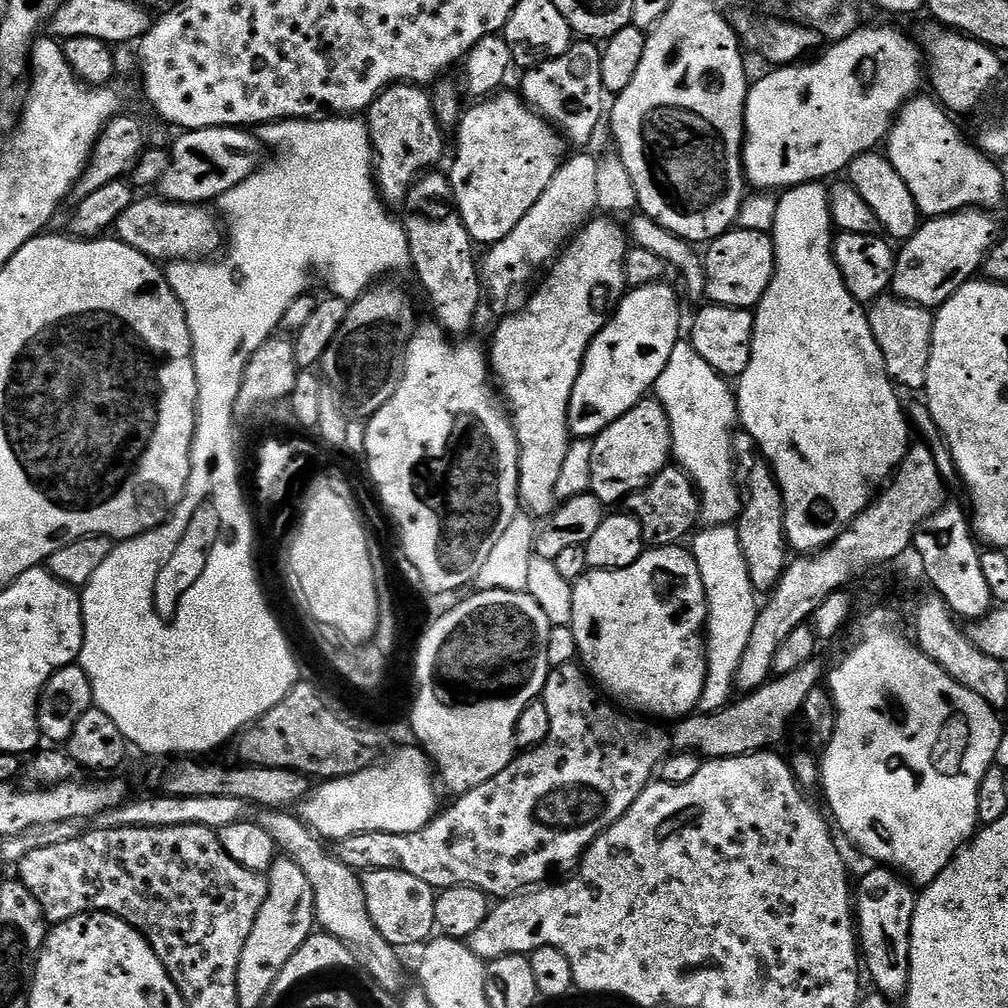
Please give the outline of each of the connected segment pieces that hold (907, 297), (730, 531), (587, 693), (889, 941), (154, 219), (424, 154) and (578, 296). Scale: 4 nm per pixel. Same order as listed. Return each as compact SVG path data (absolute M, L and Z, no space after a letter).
M965 208L963 212L951 212L949 216L934 216L925 219L920 229L903 241L902 247L896 252L896 272L892 275L891 295L899 300L917 304L929 310L935 310L953 296L964 284L973 279L983 269L984 259L992 249L994 238L1001 235L1002 229L989 211Z
M713 526L700 531L700 534L693 535L695 538L693 544L690 544L690 551L698 562L699 574L707 594L708 616L704 637L708 669L699 707L701 713L706 713L727 708L733 699L736 667L742 658L742 650L746 650L746 642L750 642L760 606L758 600L756 604L758 596L750 582L746 558L742 555L735 527Z
M579 663L563 664L561 668L551 669L546 678L546 686L542 693L546 710L550 710L550 734L547 740L543 740L536 748L521 751L519 755L508 763L506 770L502 770L494 778L482 782L482 786L457 795L453 799L456 801L445 812L444 809L437 811L435 818L426 826L422 826L422 830L411 832L410 834L386 834L385 832L358 834L357 836L351 836L339 841L335 845L334 854L357 874L373 872L374 870L402 870L406 874L414 874L414 878L422 878L422 882L426 882L431 888L437 890L466 886L467 888L482 890L490 898L515 896L525 890L532 890L537 886L543 885L549 878L556 878L561 874L571 873L579 865L587 848L605 830L610 826L614 826L614 822L618 822L618 818L622 818L622 814L626 814L626 810L630 810L630 806L634 806L634 798L638 798L638 794L642 794L642 790L653 779L654 770L659 769L660 762L667 755L670 746L669 733L665 729L663 732L660 729L663 727L659 723L653 722L648 718L637 718L635 715L613 706L607 699L604 699L605 701L599 700L596 697L595 691L597 692L597 689L594 687L593 681L589 679Z
M876 866L873 867L873 872L868 872L860 880L860 885L855 885L854 888L854 923L858 933L858 951L862 957L862 968L868 976L872 979L872 984L879 995L887 998L889 1001L895 1002L896 999L907 997L908 994L908 983L910 982L910 930L912 929L912 919L914 918L914 910L916 909L916 901L918 899L917 893L914 891L913 885L909 883L907 879L901 878L897 873L891 869Z
M156 194L145 196L148 196L145 200L140 200L140 198L133 199L132 205L126 210L122 210L122 218L118 218L114 229L115 239L120 240L126 246L130 246L142 254L146 254L157 262L212 258L221 251L222 245L226 240L226 232L225 229L220 229L220 220L211 212L211 207L198 204L179 204L173 200L165 200Z
M392 84L389 88L385 88L380 93L380 97L367 108L366 123L372 139L374 175L378 195L385 205L403 205L412 184L429 170L435 169L439 165L436 163L444 156L445 133L436 120L436 115L432 109L431 95L419 84Z
M600 219L604 220L589 220L568 241L564 251L556 257L546 275L535 285L524 307L518 312L505 315L505 320L496 328L496 337L492 340L492 348L490 347L490 368L495 379L497 376L504 387L504 396L508 399L506 411L520 447L520 502L523 511L533 518L547 518L558 507L555 487L561 477L570 445L568 407L574 382L578 382L578 374L582 370L582 362L590 342L607 326L608 319L620 305L620 299L626 291L624 259L630 247L629 233L625 229L623 232L612 221L615 219Z

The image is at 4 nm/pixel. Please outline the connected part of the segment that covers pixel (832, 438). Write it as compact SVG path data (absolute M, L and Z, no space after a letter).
M817 182L815 184L800 184L796 188L787 189L777 199L774 226L770 235L776 255L776 269L766 294L754 309L756 325L752 339L750 366L746 366L744 373L738 377L737 384L740 385L735 385L734 388L736 410L739 427L756 443L761 457L771 468L772 475L776 478L776 484L780 488L780 494L784 499L784 535L789 549L800 554L811 554L828 547L833 540L837 540L845 527L851 525L854 517L872 503L881 485L900 467L900 463L910 451L910 443L908 444L910 420L906 415L905 405L900 405L899 394L901 395L901 393L898 391L897 385L893 384L892 379L888 377L886 362L882 358L882 350L878 350L878 342L874 342L874 334L870 330L865 305L859 304L854 298L854 294L850 294L850 290L846 290L844 279L836 265L836 256L832 253L834 225L830 214L828 188L823 183Z

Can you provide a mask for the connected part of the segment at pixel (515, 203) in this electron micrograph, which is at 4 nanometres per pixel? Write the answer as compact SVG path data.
M501 91L473 103L476 105L461 115L454 132L456 157L452 160L452 172L449 171L447 177L452 184L462 222L477 245L491 246L506 238L506 234L510 234L510 230L522 222L526 210L530 210L530 206L542 198L542 190L550 186L550 178L554 178L566 156L564 137L544 117L533 112L515 91L508 91Z

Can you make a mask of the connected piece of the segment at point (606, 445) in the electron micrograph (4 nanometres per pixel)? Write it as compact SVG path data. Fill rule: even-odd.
M645 398L630 409L618 422L606 426L591 441L589 489L606 506L627 501L656 479L673 459L672 431L668 415L659 400Z

